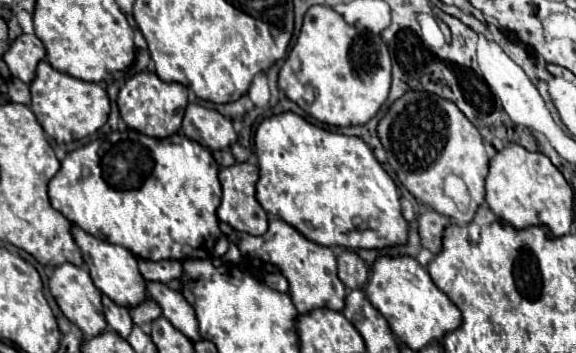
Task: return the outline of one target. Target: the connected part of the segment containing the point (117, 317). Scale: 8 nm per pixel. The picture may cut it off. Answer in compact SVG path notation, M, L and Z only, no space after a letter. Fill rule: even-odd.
M102 295L102 305L104 305L104 315L106 315L106 321L108 321L108 327L116 329L122 337L128 337L128 333L130 333L130 329L134 325L128 309L122 307L122 305L116 305L106 295Z

